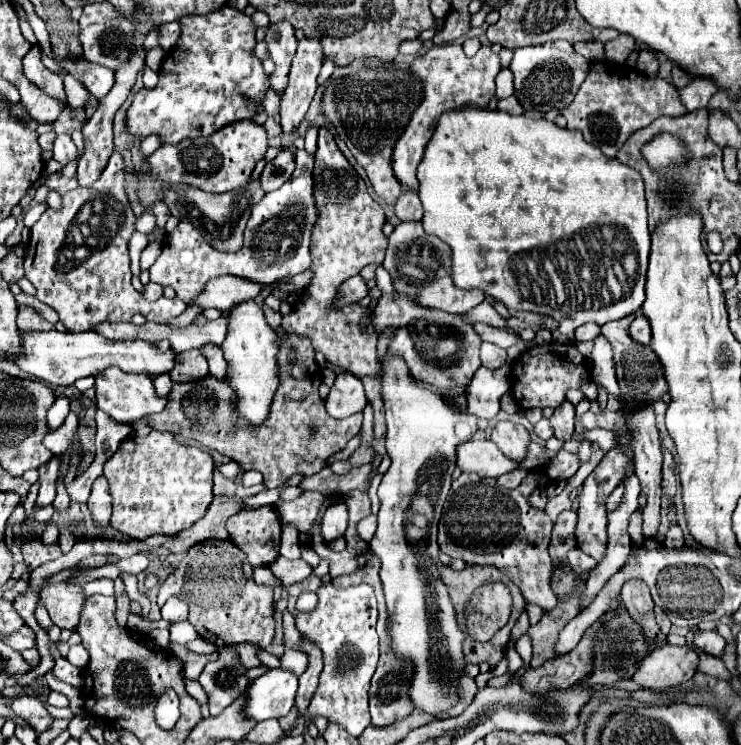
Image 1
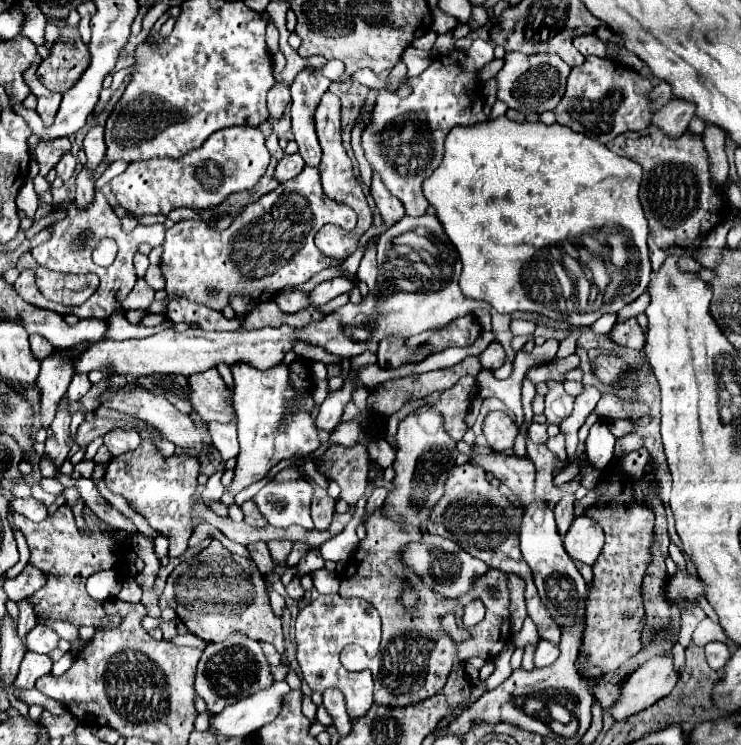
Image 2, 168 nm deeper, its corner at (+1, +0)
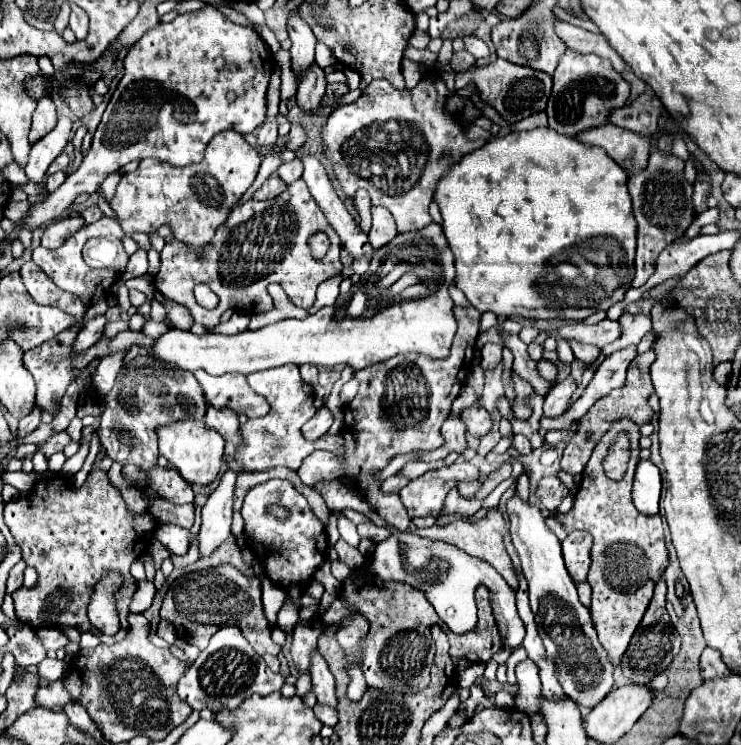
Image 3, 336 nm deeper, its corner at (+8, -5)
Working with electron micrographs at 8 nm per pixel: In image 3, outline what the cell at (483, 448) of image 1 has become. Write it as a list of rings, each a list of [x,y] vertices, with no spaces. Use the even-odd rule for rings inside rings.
[[[517,495],[507,501],[507,515],[511,521],[511,541],[523,563],[523,575],[529,583],[531,609],[547,649],[547,657],[555,663],[557,679],[565,695],[591,709],[603,701],[613,687],[613,663],[609,661],[607,651],[601,647],[591,613],[581,605],[575,583],[565,569],[561,541],[547,529],[541,511],[531,503],[523,503]]]

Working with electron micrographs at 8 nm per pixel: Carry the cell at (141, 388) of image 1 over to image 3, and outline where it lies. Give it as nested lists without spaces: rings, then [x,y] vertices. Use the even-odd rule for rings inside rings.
[[[183,421],[159,427],[159,453],[189,485],[205,487],[217,481],[223,465],[223,449],[225,449],[225,439],[217,431],[209,429],[205,421]]]

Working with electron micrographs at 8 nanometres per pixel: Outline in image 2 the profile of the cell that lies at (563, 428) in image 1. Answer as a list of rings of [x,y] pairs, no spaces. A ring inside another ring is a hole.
[[[548,382],[548,386],[550,386],[550,394],[546,396],[544,416],[546,416],[548,424],[560,426],[560,422],[564,418],[568,418],[574,408],[574,396],[566,394],[566,390],[562,388],[560,382]]]

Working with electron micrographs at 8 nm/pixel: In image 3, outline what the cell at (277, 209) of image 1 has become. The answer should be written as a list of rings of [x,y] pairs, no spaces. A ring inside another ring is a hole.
[[[299,179],[287,187],[283,195],[275,201],[249,201],[249,207],[237,205],[227,223],[219,227],[215,239],[209,243],[205,255],[195,255],[185,243],[171,241],[161,251],[161,271],[157,273],[155,287],[169,299],[185,305],[195,323],[205,327],[215,327],[223,311],[247,311],[247,313],[261,313],[273,309],[273,299],[267,291],[271,283],[279,283],[293,305],[309,309],[315,301],[315,291],[319,283],[325,279],[339,275],[343,265],[339,261],[341,243],[327,219],[323,219],[317,203],[311,199],[307,185]],[[315,233],[327,233],[329,237],[329,251],[325,261],[315,259],[309,249],[309,237]],[[195,283],[205,283],[211,291],[219,297],[219,305],[213,311],[203,309],[195,297],[193,287]]]

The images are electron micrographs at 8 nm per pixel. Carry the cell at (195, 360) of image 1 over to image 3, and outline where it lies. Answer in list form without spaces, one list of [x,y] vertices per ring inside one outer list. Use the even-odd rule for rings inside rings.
[[[213,407],[207,409],[207,415],[205,415],[205,423],[215,429],[217,433],[221,433],[227,441],[227,447],[225,447],[225,461],[231,463],[235,459],[235,451],[237,447],[243,443],[241,439],[241,433],[239,433],[239,419],[233,411],[215,411]]]

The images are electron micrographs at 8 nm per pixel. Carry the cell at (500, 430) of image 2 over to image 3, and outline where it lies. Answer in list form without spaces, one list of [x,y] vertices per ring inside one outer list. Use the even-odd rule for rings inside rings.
[[[473,403],[471,407],[465,407],[461,411],[461,419],[463,419],[467,431],[475,437],[483,437],[493,425],[489,411],[485,407],[481,407],[479,403]]]

